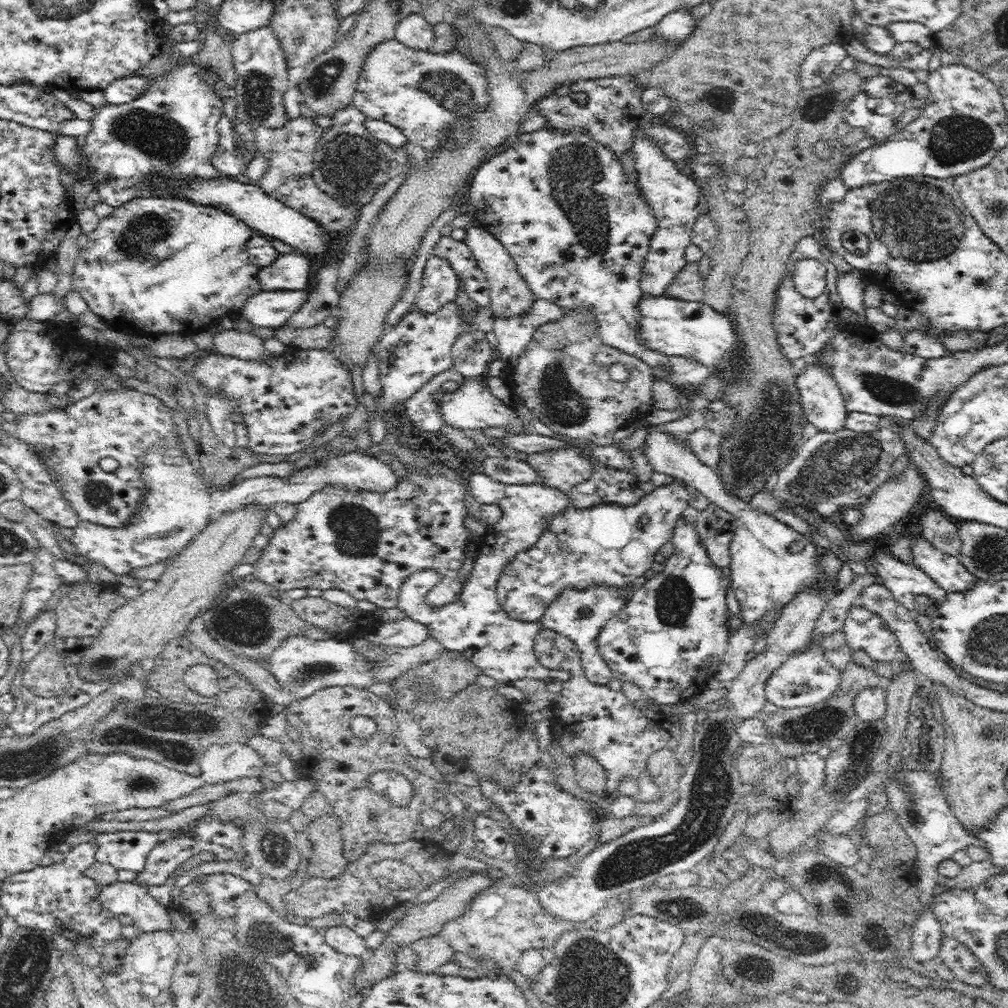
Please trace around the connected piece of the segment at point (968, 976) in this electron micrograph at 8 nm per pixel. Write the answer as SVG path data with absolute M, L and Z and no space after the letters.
M942 938L939 957L955 974L956 979L979 987L989 984L989 976L982 961L958 940Z

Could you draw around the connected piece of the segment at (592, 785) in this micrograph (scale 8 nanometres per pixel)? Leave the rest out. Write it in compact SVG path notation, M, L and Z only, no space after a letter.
M580 754L573 759L575 764L576 781L580 788L597 797L607 795L606 769L598 762L595 756Z

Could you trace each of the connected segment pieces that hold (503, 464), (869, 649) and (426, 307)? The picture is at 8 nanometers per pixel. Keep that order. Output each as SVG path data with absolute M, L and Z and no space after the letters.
M486 457L484 473L504 484L532 484L540 482L537 472L527 463L514 458Z
M853 604L843 624L846 646L852 652L862 650L876 662L890 663L900 671L912 670L908 657L901 651L894 633L884 619L861 604Z
M430 255L423 270L422 288L418 292L414 307L426 314L439 312L457 298L458 280L448 260Z

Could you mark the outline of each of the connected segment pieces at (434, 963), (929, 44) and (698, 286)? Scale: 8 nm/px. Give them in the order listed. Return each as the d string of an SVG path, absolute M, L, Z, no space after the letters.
M438 935L422 939L413 947L418 954L418 962L416 962L414 971L420 973L437 972L440 966L452 960L455 954L455 950L450 944Z
M893 22L887 26L888 32L896 42L916 42L923 50L929 49L932 54L940 53L940 35L930 32L923 24L918 22Z
M686 263L666 287L667 297L688 301L703 301L705 280L700 277L698 263Z

